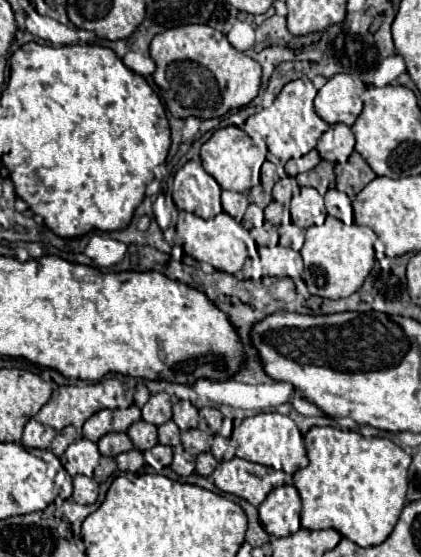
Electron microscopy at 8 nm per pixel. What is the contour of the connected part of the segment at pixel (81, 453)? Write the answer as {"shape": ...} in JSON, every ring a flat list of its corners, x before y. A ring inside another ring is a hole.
{"shape":[[80,439,76,443,72,443,64,455,60,457,62,461,62,467,74,477,74,475,86,475,86,477,92,477,92,471,98,467,98,461,100,461,100,451,98,451,98,445,94,441,88,441,88,439]]}

